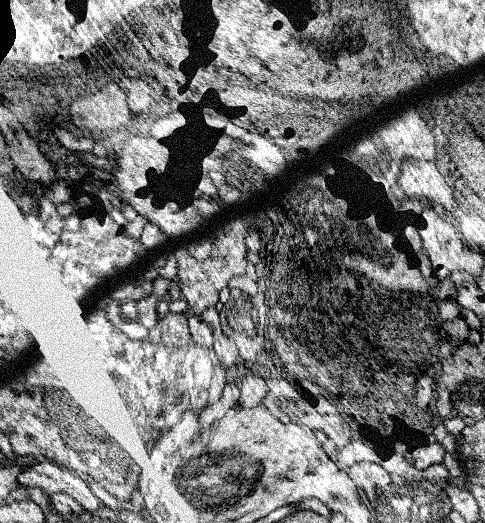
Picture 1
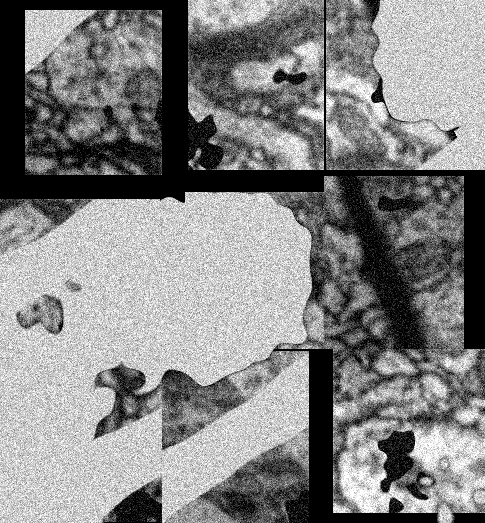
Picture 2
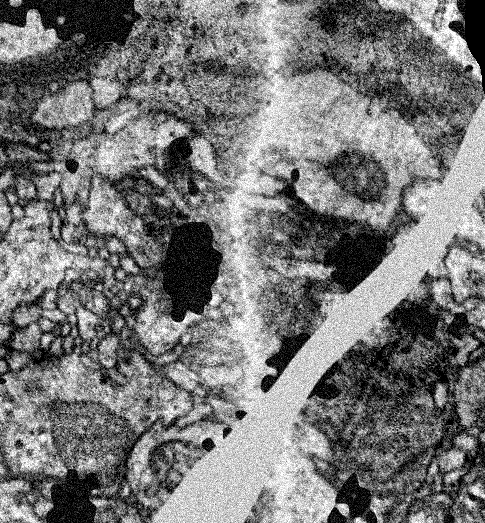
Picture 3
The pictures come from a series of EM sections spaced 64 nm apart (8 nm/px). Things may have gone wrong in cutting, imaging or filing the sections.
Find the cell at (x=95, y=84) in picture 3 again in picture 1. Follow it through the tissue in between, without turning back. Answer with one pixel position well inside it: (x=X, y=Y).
(x=138, y=92)

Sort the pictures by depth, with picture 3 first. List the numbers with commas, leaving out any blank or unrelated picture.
3, 1, 2

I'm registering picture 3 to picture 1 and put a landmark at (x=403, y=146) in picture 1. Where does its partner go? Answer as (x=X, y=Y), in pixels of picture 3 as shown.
(x=395, y=161)

